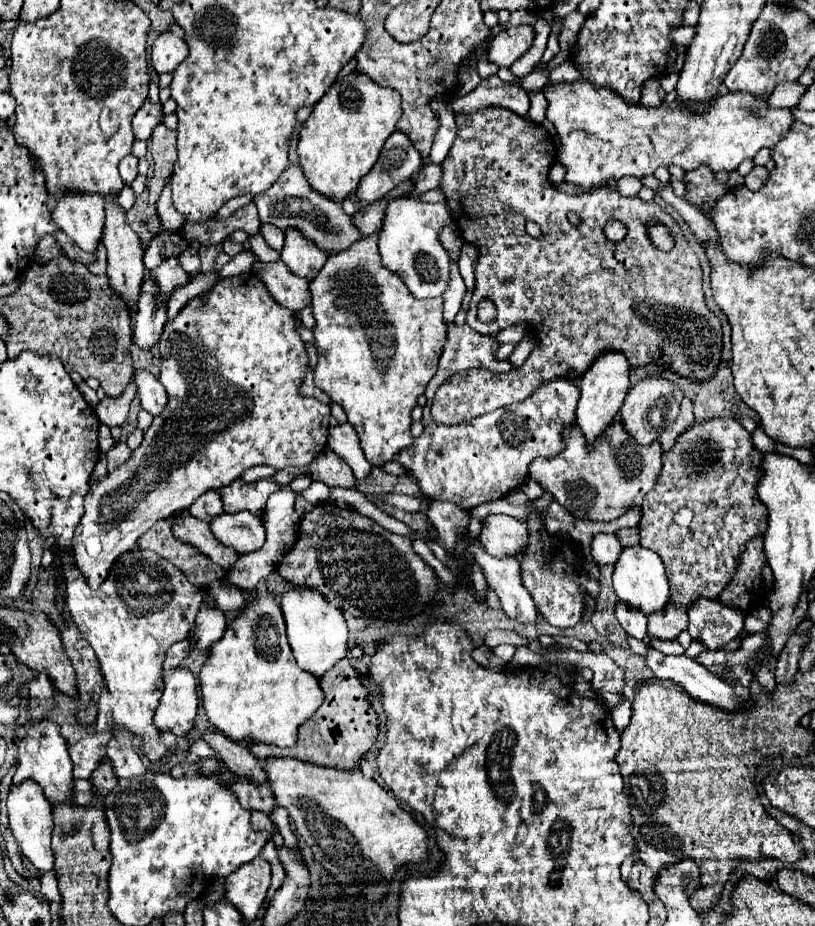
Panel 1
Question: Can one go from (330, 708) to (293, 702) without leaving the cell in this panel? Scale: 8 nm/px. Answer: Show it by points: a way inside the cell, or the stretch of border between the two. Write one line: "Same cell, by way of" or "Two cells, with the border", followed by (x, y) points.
Two cells, with the border (295, 743), (297, 742), (298, 728), (305, 721), (308, 721), (321, 706), (321, 703), (323, 703), (324, 693), (319, 685), (318, 678)

